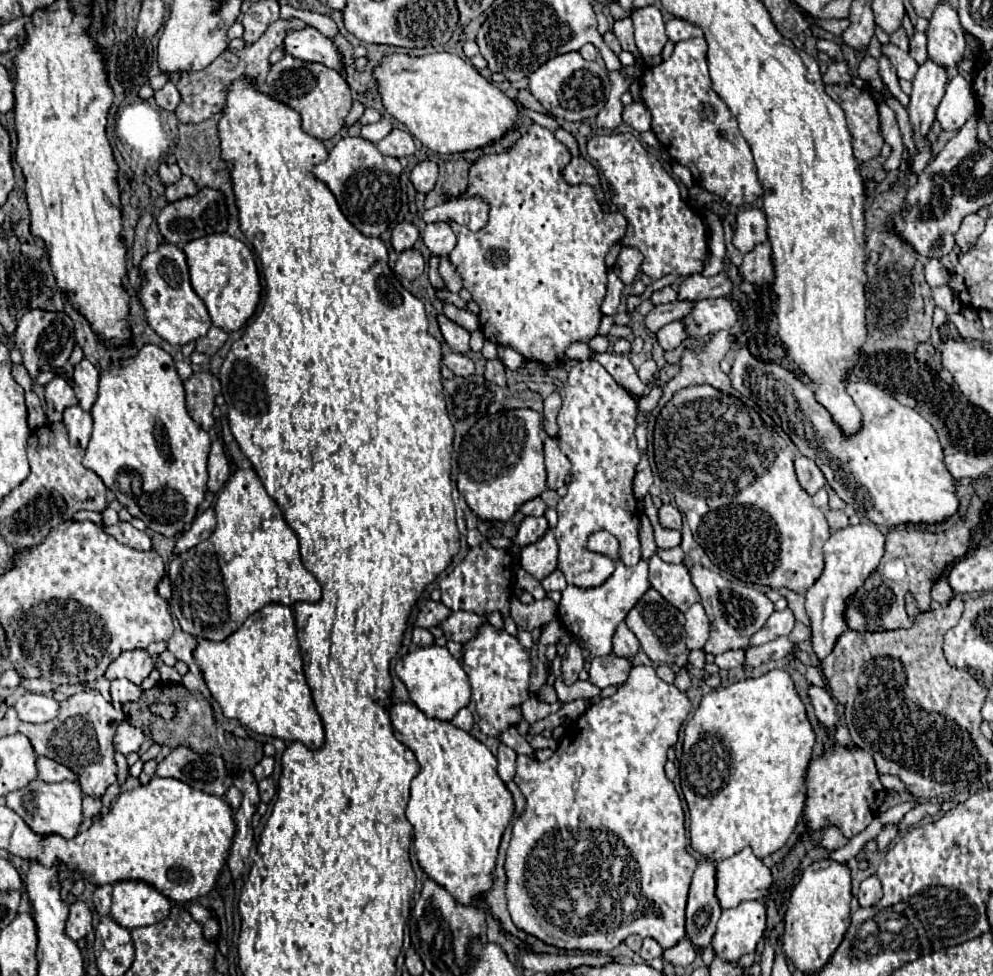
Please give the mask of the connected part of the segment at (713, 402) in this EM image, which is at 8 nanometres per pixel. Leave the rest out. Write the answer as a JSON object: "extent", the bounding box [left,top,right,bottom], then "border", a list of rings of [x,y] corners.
{"extent":[655,385,829,593],"border":[[[709,385],[679,391],[657,415],[655,463],[665,487],[675,495],[679,511],[685,511],[695,541],[721,571],[733,577],[805,593],[823,571],[823,543],[829,539],[825,513],[813,505],[811,495],[799,485],[793,469],[793,449],[767,427],[759,413],[737,397],[725,395]]]}

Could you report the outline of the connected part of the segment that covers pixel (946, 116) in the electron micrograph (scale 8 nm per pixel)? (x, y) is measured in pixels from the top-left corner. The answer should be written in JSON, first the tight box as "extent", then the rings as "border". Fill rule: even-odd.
{"extent":[937,77,975,131],"border":[[[953,77],[947,85],[945,97],[937,107],[937,121],[943,131],[959,131],[975,111],[975,95],[971,85],[961,77]]]}

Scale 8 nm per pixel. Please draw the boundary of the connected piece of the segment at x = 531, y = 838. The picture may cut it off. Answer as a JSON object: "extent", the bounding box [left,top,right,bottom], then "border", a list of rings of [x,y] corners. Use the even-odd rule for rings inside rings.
{"extent":[505,665,697,953],"border":[[[637,665],[629,673],[629,679],[621,689],[603,701],[593,703],[575,723],[573,733],[565,735],[557,747],[557,751],[547,761],[531,759],[529,755],[517,757],[517,775],[515,783],[521,789],[521,793],[527,799],[525,811],[513,821],[513,835],[511,845],[507,849],[505,859],[505,875],[507,875],[507,903],[509,913],[515,923],[515,927],[527,935],[537,937],[539,941],[559,947],[559,949],[575,949],[575,951],[597,951],[597,953],[609,953],[615,949],[621,941],[625,941],[629,935],[637,933],[641,937],[653,937],[663,949],[675,947],[685,937],[685,905],[687,905],[687,893],[691,885],[691,877],[697,865],[697,859],[687,853],[687,831],[683,825],[683,807],[681,799],[673,787],[673,783],[665,777],[665,753],[669,747],[677,743],[677,735],[681,729],[683,719],[689,715],[691,703],[683,691],[679,691],[675,685],[669,685],[661,681],[653,667]],[[643,897],[651,905],[643,905]]]}

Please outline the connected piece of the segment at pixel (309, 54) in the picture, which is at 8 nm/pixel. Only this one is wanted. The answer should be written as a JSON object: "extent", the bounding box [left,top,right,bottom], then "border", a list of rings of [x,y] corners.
{"extent":[285,27,345,71],"border":[[[313,27],[287,33],[285,51],[295,59],[323,63],[325,67],[331,67],[335,71],[341,71],[345,67],[345,57],[341,49]]]}

